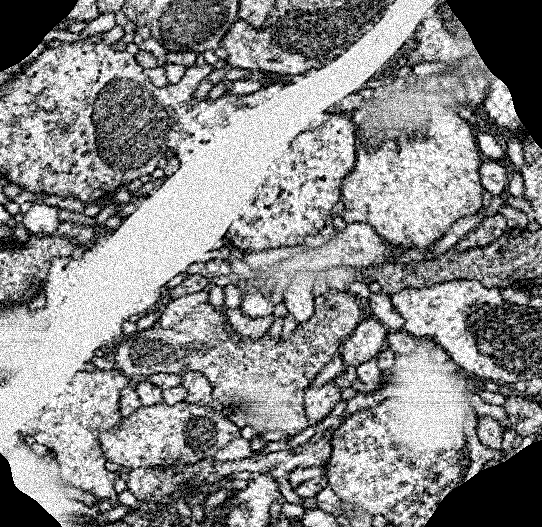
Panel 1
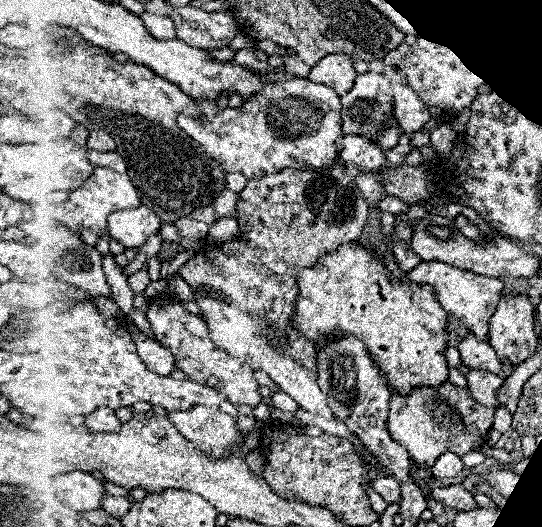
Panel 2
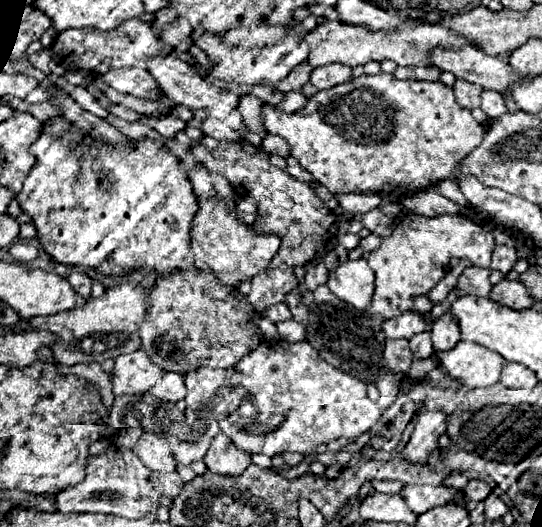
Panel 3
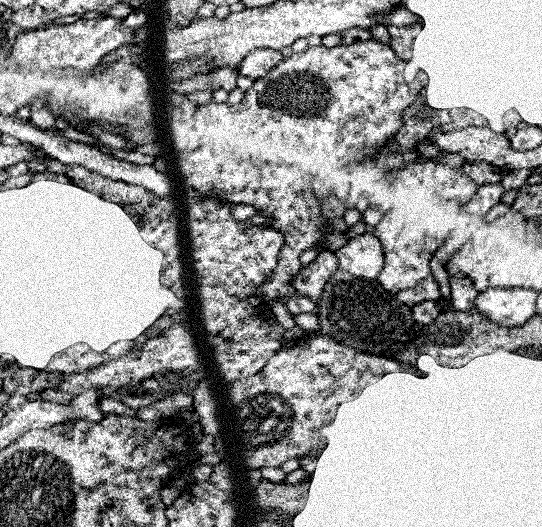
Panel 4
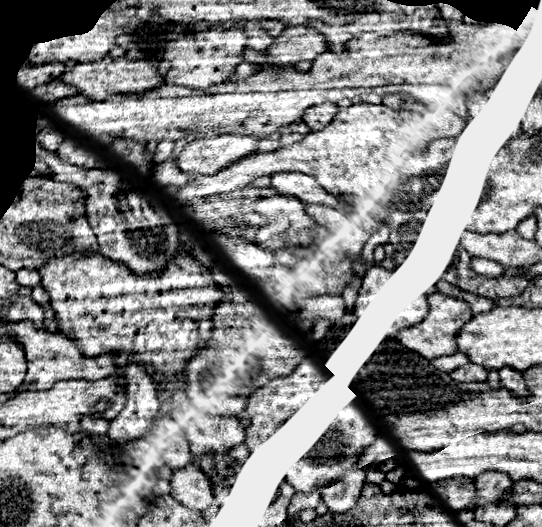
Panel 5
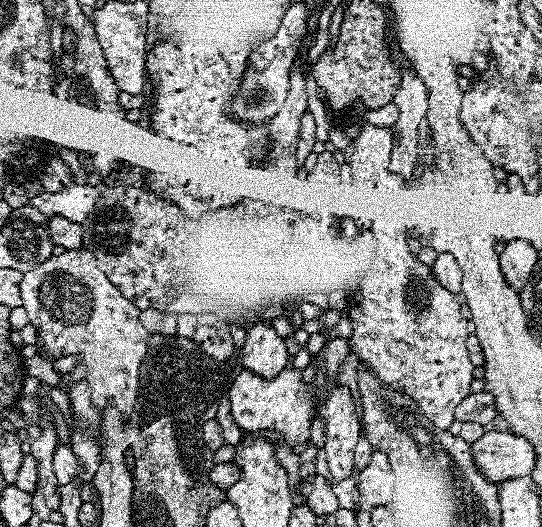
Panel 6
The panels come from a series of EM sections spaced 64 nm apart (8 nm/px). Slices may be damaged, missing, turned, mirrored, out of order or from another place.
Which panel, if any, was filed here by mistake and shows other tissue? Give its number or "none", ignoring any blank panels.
1

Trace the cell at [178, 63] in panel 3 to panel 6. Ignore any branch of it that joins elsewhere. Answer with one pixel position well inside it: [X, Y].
[369, 165]

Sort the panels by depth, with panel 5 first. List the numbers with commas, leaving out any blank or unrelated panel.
5, 2, 6, 4, 3

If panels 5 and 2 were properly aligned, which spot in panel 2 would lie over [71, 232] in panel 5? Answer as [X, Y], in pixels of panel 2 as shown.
[410, 396]

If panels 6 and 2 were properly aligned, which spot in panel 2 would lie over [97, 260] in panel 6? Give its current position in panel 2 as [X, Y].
[310, 169]

